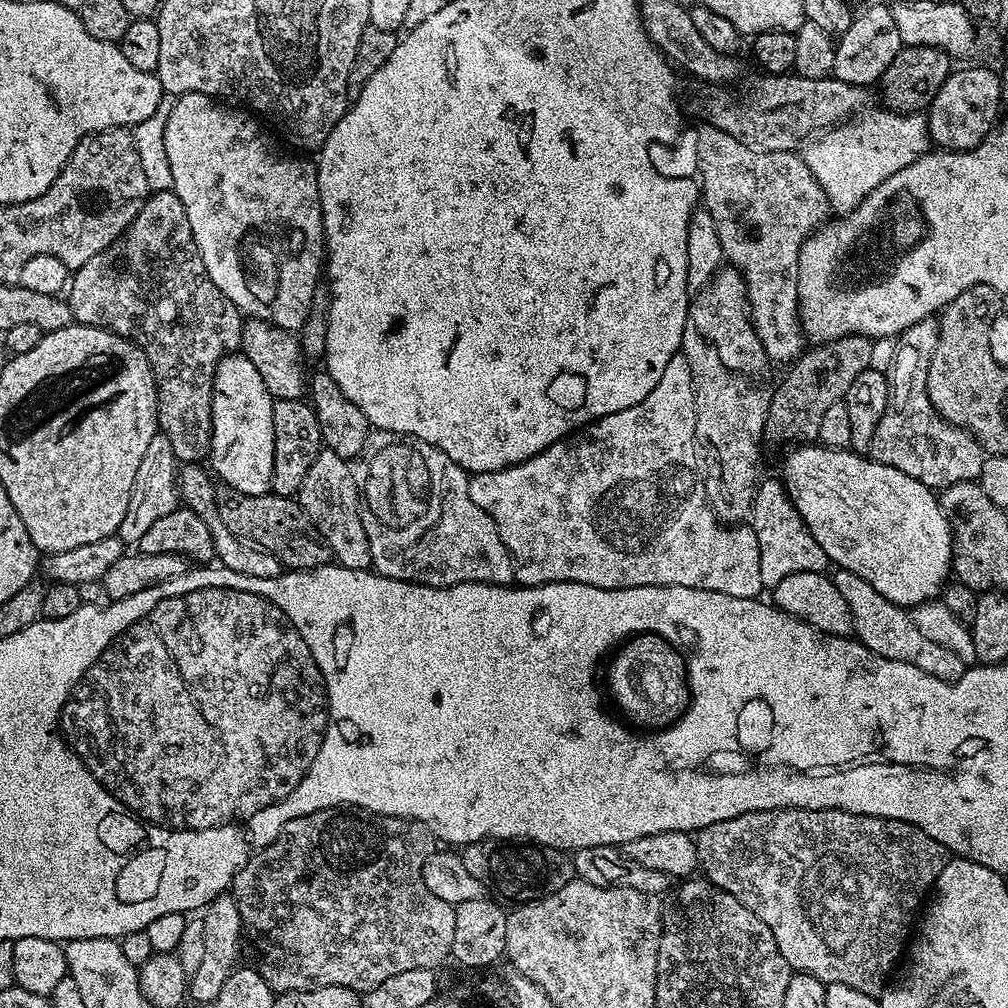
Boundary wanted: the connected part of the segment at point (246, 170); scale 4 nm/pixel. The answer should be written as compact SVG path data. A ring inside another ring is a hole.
M197 92L176 97L174 108L170 113L170 118L166 121L165 128L166 156L169 158L173 175L171 191L175 192L176 197L182 202L182 206L186 206L186 218L190 218L190 229L193 231L196 249L206 266L206 275L210 278L210 282L214 282L214 286L218 286L220 293L226 298L230 298L230 302L234 302L234 306L245 317L269 320L274 326L285 328L288 332L295 333L302 328L307 320L307 314L314 299L315 286L321 283L322 265L326 260L324 219L322 218L322 206L320 205L320 195L318 194L316 165L311 159L308 159L309 161L299 160L298 157L291 156L291 154L296 155L291 151L288 151L289 153L283 152L276 145L277 137L255 115L249 114L247 111L244 111L245 113L239 112L239 110L244 111L239 107L229 106L227 103L221 102L215 96L207 96Z

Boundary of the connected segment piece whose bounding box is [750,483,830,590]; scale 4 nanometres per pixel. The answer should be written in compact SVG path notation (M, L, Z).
M761 483L757 487L750 517L750 526L758 538L762 582L768 590L778 586L782 578L790 578L790 574L824 572L830 564L822 546L814 542L810 530L804 525L795 503L786 495L785 489L776 484Z

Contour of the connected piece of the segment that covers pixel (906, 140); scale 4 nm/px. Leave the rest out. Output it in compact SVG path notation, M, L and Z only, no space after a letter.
M887 110L881 113L877 118L854 118L852 122L835 125L811 139L801 151L807 169L822 186L829 207L837 215L852 212L870 190L876 189L891 174L904 169L931 149L928 120L923 113Z

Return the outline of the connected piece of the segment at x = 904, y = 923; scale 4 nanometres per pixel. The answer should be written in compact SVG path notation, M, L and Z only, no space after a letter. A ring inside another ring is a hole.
M775 808L774 810L747 812L738 814L738 818L726 818L726 822L714 822L710 826L700 829L695 833L694 839L702 872L704 868L703 875L711 884L717 884L722 890L734 894L734 898L738 898L738 902L742 902L742 906L746 906L746 910L750 910L758 918L762 918L762 922L766 922L766 926L770 926L770 934L774 934L774 942L778 942L778 950L782 950L782 958L786 958L793 973L805 972L821 980L825 986L841 984L850 986L867 996L875 997L879 997L889 983L890 977L893 975L892 967L896 963L898 963L897 965L901 963L906 952L906 945L910 940L908 927L911 926L912 919L914 919L914 924L926 897L933 891L938 874L942 874L942 870L948 865L950 859L947 848L943 848L937 840L930 838L930 834L926 834L912 824L901 820L850 814L841 808L823 808L822 810Z

